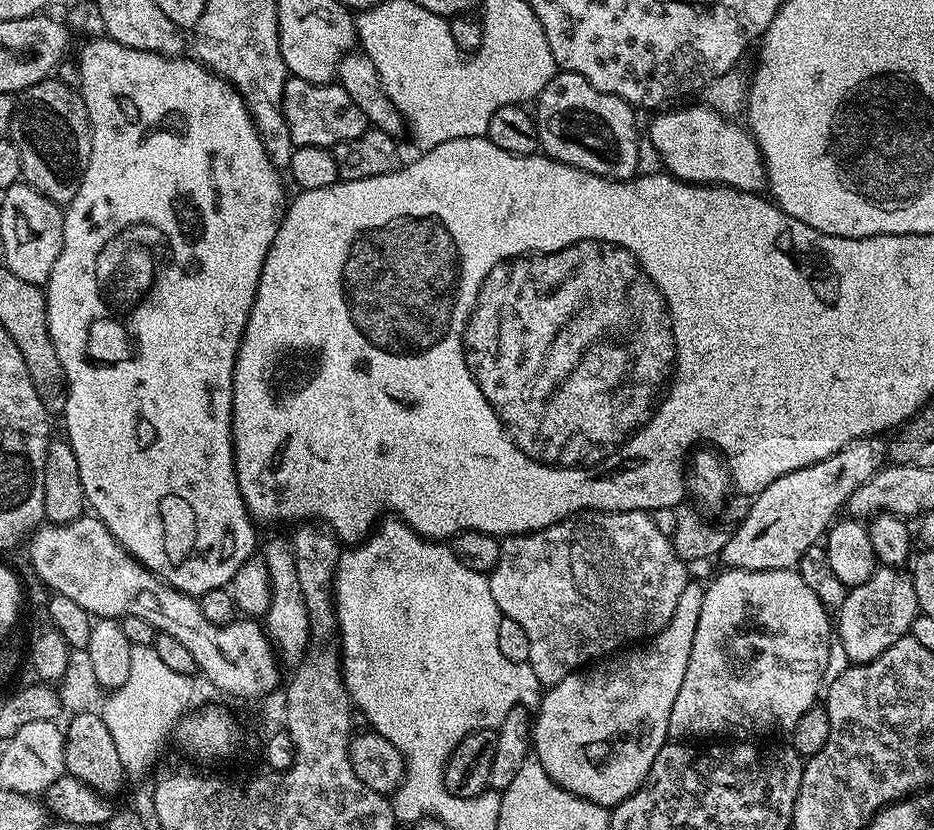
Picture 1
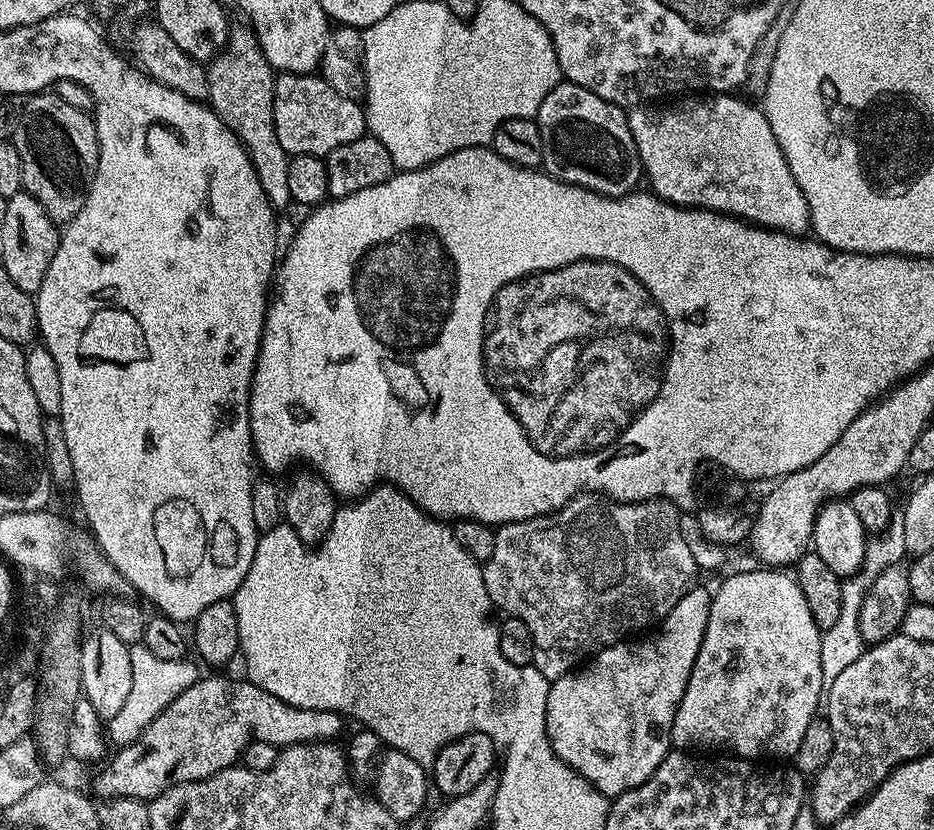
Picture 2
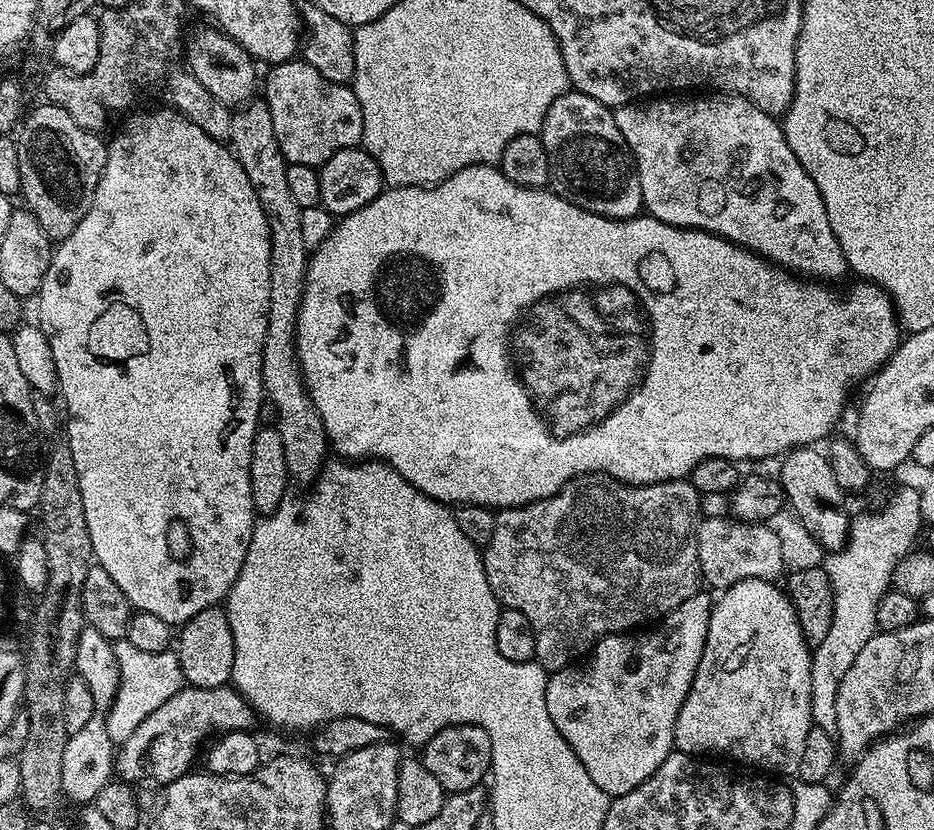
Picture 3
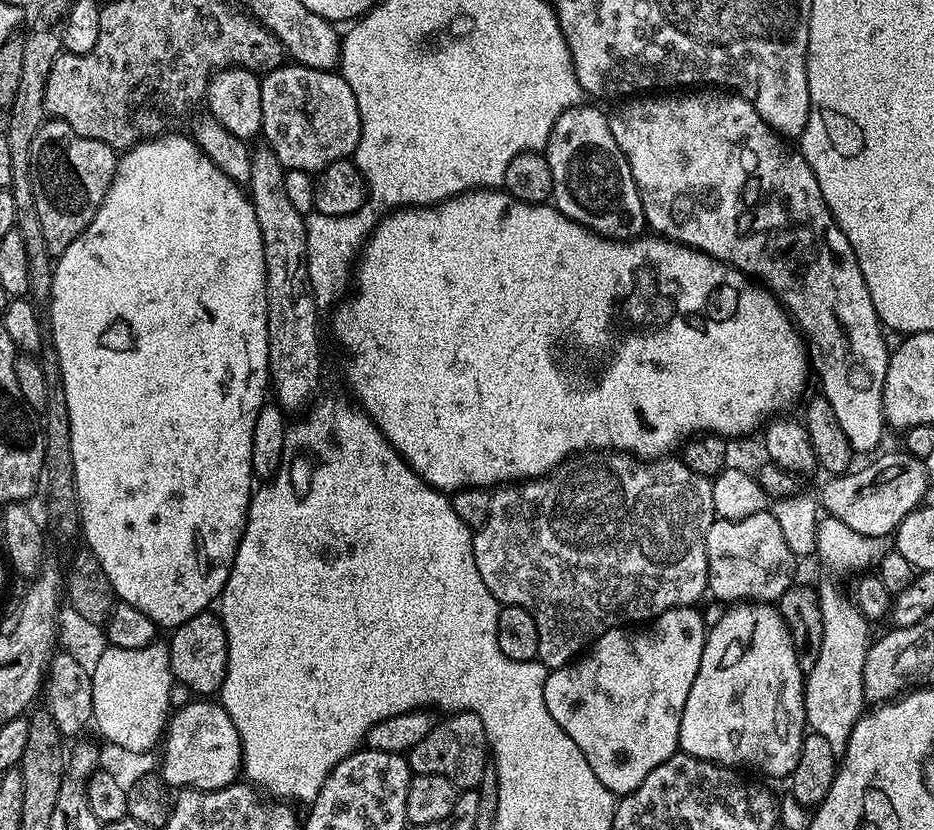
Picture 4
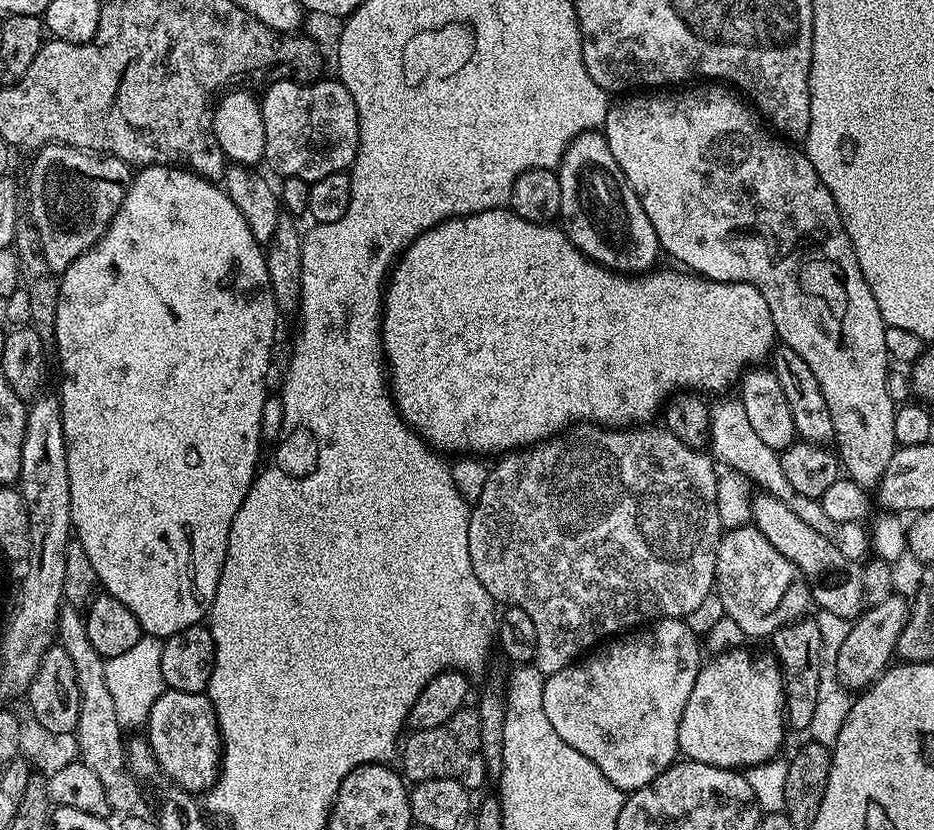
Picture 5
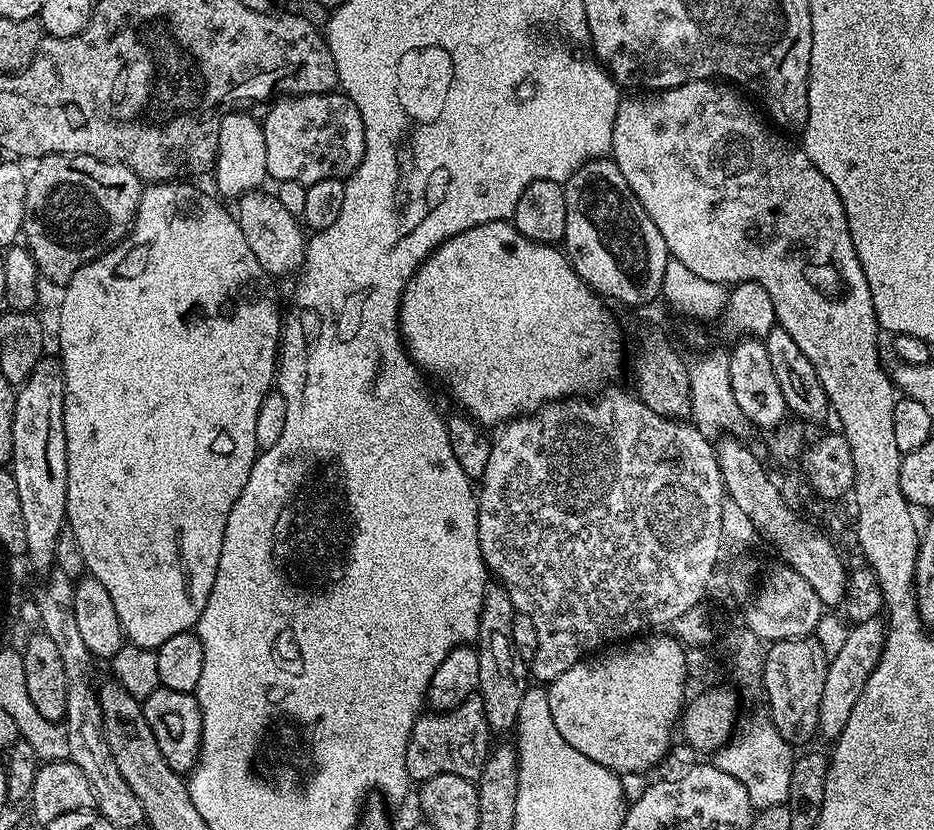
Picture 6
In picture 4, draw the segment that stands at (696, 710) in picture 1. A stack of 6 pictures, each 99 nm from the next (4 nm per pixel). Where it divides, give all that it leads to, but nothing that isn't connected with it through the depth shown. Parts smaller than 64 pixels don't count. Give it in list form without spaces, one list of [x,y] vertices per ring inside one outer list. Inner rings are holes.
[[[736,602],[732,608],[716,625],[707,629],[708,641],[702,650],[702,662],[698,666],[698,675],[694,678],[694,686],[690,686],[690,695],[686,697],[686,706],[682,710],[680,723],[679,751],[699,760],[710,760],[713,764],[725,766],[739,766],[741,769],[753,768],[764,776],[791,777],[794,766],[798,766],[798,754],[802,754],[802,742],[806,735],[806,721],[804,719],[804,678],[805,673],[798,666],[794,642],[790,638],[790,630],[786,622],[780,617],[779,607],[768,602]]]

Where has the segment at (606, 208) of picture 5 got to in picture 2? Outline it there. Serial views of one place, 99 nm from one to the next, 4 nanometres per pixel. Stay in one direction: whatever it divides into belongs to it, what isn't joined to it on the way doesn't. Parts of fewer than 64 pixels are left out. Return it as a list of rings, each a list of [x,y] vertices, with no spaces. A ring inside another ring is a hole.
[[[564,80],[542,98],[535,122],[544,143],[543,171],[563,184],[582,186],[603,196],[627,196],[642,180],[640,155],[630,134],[627,111],[606,98],[598,98],[586,86]]]

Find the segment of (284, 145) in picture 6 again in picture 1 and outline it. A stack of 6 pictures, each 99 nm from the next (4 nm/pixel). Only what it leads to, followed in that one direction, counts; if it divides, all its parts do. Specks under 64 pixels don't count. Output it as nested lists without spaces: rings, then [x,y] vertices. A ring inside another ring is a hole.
[[[289,75],[282,90],[282,110],[286,114],[290,138],[297,148],[322,146],[331,149],[338,142],[346,142],[346,138],[358,138],[358,134],[370,127],[366,114],[358,110],[350,94],[346,94],[346,90],[342,90],[336,82],[311,84],[302,78]]]

